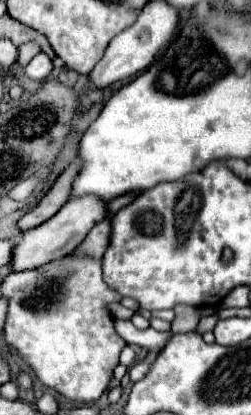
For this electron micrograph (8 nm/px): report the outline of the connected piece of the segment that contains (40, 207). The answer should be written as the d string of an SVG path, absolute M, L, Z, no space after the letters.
M75 160L73 164L69 164L65 168L65 172L61 172L55 180L55 184L51 186L51 190L41 198L41 202L31 208L19 222L19 230L29 230L29 228L35 228L39 224L43 224L45 220L49 220L67 200L69 200L69 188L71 188L71 182L73 182L73 176L77 174L77 168L79 168L79 160Z

